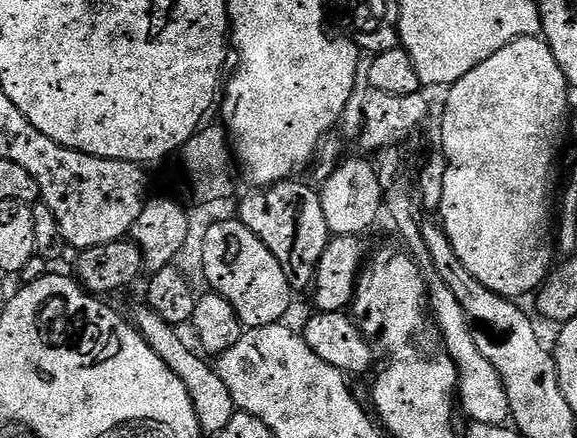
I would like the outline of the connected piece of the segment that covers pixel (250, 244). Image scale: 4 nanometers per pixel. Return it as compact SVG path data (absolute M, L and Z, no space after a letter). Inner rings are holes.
M233 220L213 225L204 239L204 271L213 293L224 296L232 308L236 308L236 316L243 327L255 330L261 326L276 326L290 310L290 294L292 287L284 268L280 268L280 260L268 252L268 248L242 222Z

